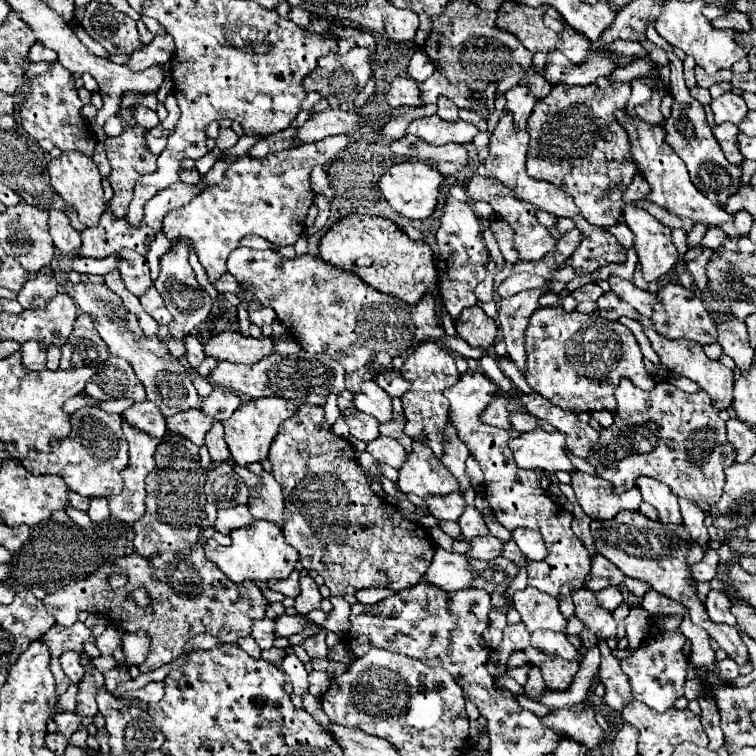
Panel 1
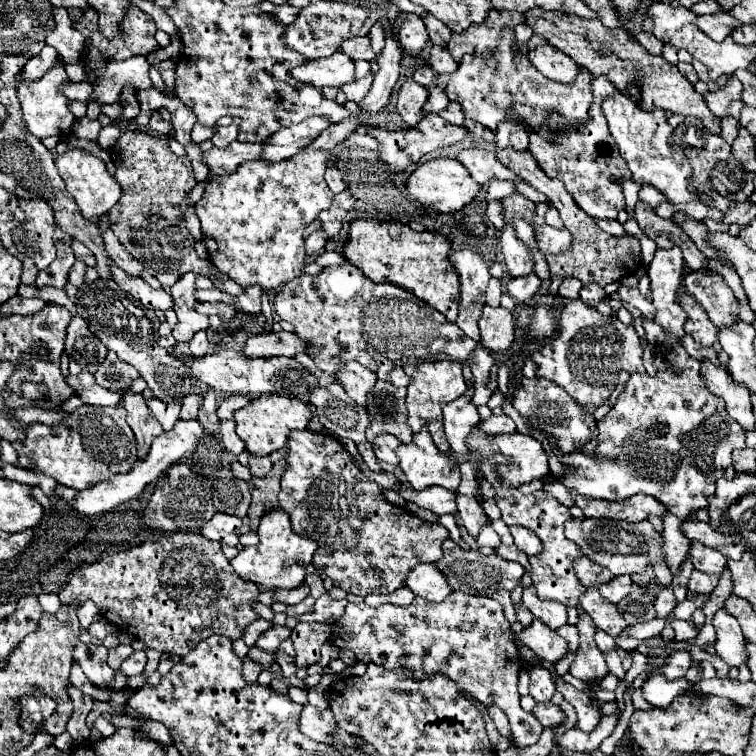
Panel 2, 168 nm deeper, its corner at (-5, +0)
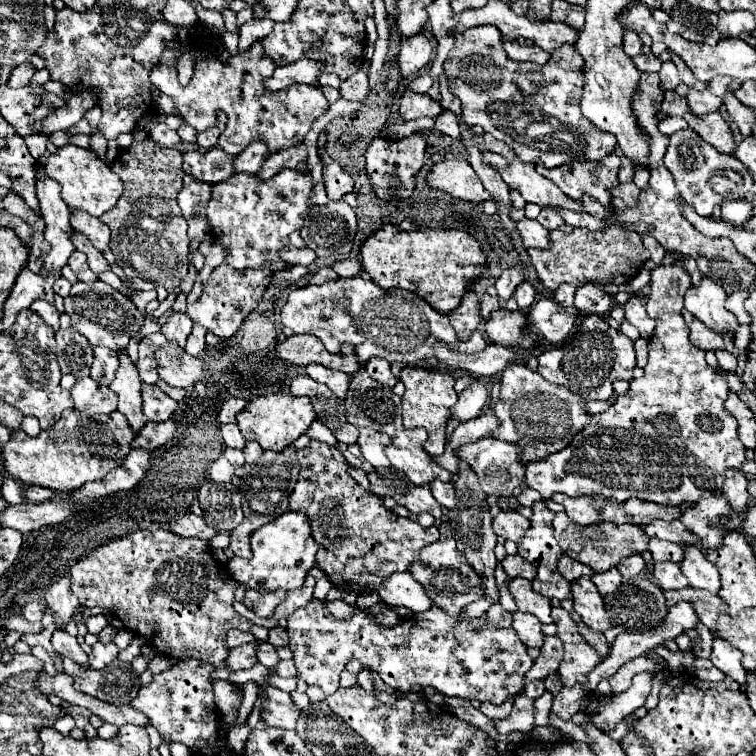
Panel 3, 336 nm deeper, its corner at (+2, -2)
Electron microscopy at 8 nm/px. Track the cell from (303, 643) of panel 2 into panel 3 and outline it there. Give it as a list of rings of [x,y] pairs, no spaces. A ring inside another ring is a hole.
[[[293,659],[280,661],[275,670],[276,674],[283,678],[296,677],[297,670]]]

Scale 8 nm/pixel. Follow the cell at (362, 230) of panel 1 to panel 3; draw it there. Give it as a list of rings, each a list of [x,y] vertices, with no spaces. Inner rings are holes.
[[[383,225],[361,243],[361,267],[381,289],[407,289],[421,295],[443,315],[449,315],[453,307],[465,295],[467,283],[479,277],[485,265],[485,255],[479,243],[461,229],[419,229],[403,231],[397,225]]]

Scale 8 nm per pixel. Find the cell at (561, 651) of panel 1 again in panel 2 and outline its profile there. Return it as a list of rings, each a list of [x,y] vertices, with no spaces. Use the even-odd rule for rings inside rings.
[[[534,619],[526,629],[514,633],[516,639],[520,639],[524,645],[528,645],[542,661],[556,663],[568,653],[566,641],[548,625],[544,625],[540,619]]]

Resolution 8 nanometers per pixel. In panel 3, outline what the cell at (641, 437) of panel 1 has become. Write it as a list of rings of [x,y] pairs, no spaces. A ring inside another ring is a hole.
[[[659,265],[659,267],[655,267],[651,271],[651,293],[649,293],[645,309],[647,309],[649,317],[653,317],[657,321],[657,327],[653,331],[653,337],[649,339],[649,361],[645,365],[645,375],[639,377],[639,379],[633,379],[629,383],[629,391],[625,395],[619,395],[617,401],[605,413],[595,415],[591,419],[591,423],[579,435],[573,437],[573,443],[569,443],[569,447],[561,449],[559,453],[549,455],[547,459],[541,459],[541,461],[535,461],[535,463],[527,463],[527,473],[525,473],[527,487],[539,491],[543,499],[551,499],[555,493],[565,493],[565,495],[601,495],[605,499],[615,499],[615,501],[625,501],[629,497],[637,497],[637,499],[653,501],[653,503],[667,505],[667,507],[693,505],[699,499],[705,499],[705,497],[721,493],[721,487],[723,487],[723,481],[725,481],[725,469],[727,467],[737,467],[737,469],[741,467],[741,463],[745,461],[745,447],[743,447],[743,443],[739,441],[739,435],[737,435],[737,421],[723,409],[723,401],[727,399],[727,393],[729,393],[727,381],[723,377],[719,377],[719,375],[713,373],[713,369],[705,361],[705,353],[701,349],[697,349],[689,341],[689,327],[685,325],[683,315],[681,315],[681,311],[683,311],[683,295],[685,295],[685,291],[689,287],[691,287],[689,275],[679,265]]]

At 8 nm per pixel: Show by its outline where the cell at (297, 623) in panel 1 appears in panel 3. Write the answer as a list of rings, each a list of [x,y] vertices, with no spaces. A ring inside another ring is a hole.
[[[245,643],[245,645],[237,647],[237,649],[231,649],[231,653],[229,653],[229,657],[227,657],[227,661],[225,661],[225,663],[227,663],[227,665],[229,665],[229,669],[233,669],[233,671],[253,667],[253,665],[257,663],[255,643],[249,643],[249,645]]]

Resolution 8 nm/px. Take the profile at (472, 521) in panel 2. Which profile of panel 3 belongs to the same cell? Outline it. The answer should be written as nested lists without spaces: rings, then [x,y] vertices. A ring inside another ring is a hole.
[[[433,481],[431,483],[431,493],[433,497],[447,509],[453,509],[455,503],[457,503],[457,497],[455,497],[455,489],[451,483],[443,483],[443,481]]]

